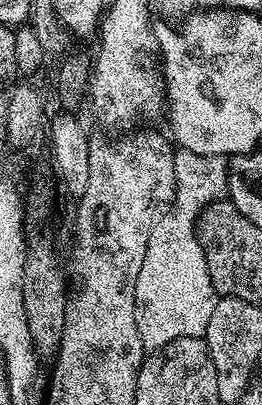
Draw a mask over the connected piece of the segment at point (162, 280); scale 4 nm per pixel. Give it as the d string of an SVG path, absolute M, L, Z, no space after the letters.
M183 150L176 152L174 158L174 178L176 179L176 197L174 202L154 226L150 242L146 246L146 258L136 283L136 321L138 334L144 340L145 349L159 350L170 342L183 336L203 337L206 326L210 326L210 317L214 314L217 302L214 282L210 282L210 270L206 266L206 254L196 236L196 218L198 210L205 204L217 199L228 191L228 160L222 156L203 156Z

